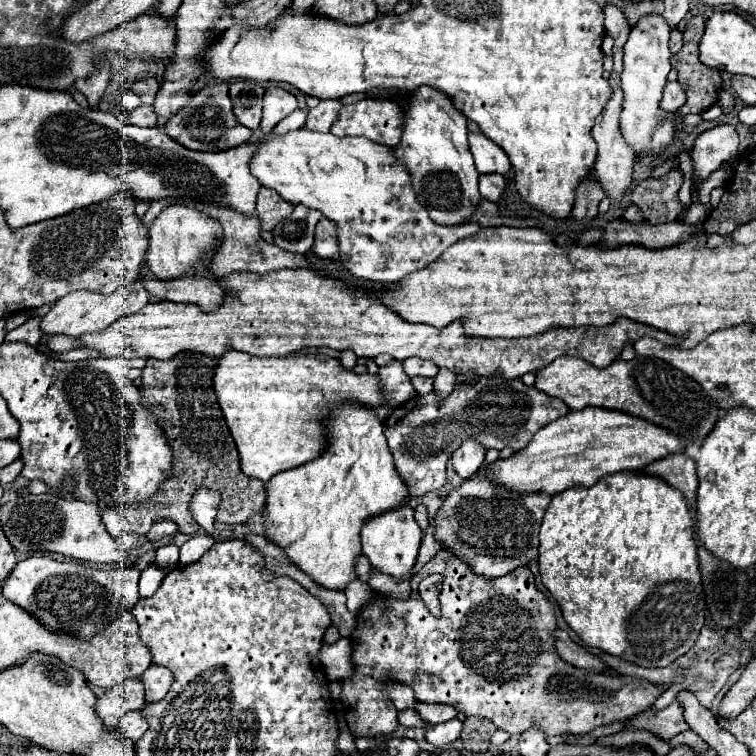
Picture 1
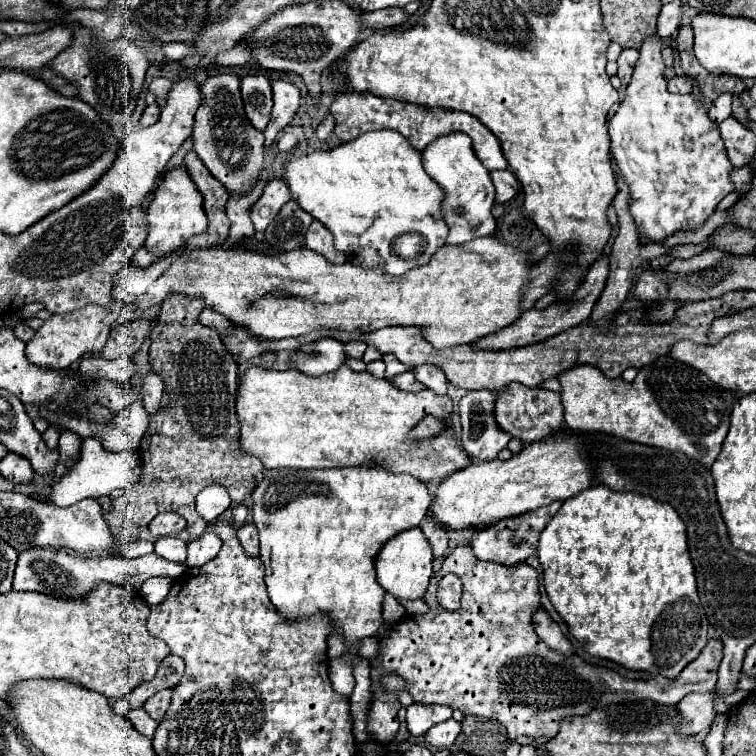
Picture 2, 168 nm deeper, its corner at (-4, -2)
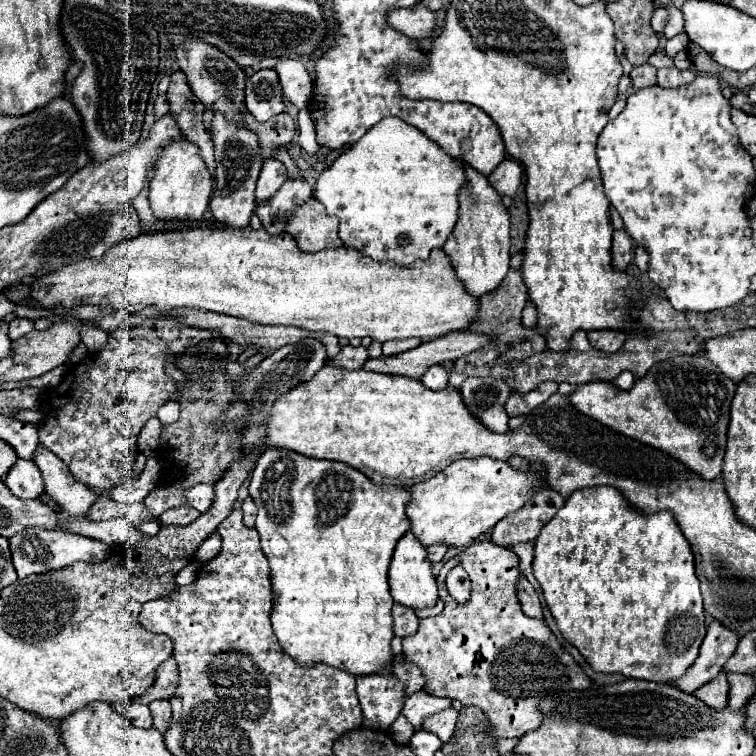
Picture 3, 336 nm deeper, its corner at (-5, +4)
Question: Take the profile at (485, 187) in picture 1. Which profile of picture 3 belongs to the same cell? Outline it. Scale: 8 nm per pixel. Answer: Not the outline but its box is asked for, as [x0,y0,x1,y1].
[488,158,522,196]

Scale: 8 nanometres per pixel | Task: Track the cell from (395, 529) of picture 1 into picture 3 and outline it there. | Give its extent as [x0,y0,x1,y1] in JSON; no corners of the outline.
[388,532,438,608]

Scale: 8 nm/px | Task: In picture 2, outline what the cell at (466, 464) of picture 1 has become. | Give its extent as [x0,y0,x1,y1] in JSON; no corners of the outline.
[459,390,511,464]

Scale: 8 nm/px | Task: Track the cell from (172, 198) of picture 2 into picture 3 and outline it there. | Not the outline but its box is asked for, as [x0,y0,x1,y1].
[150,138,212,220]

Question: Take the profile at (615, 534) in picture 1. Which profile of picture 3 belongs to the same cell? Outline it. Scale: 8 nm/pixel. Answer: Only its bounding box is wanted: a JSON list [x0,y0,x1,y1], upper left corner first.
[534,488,704,682]

